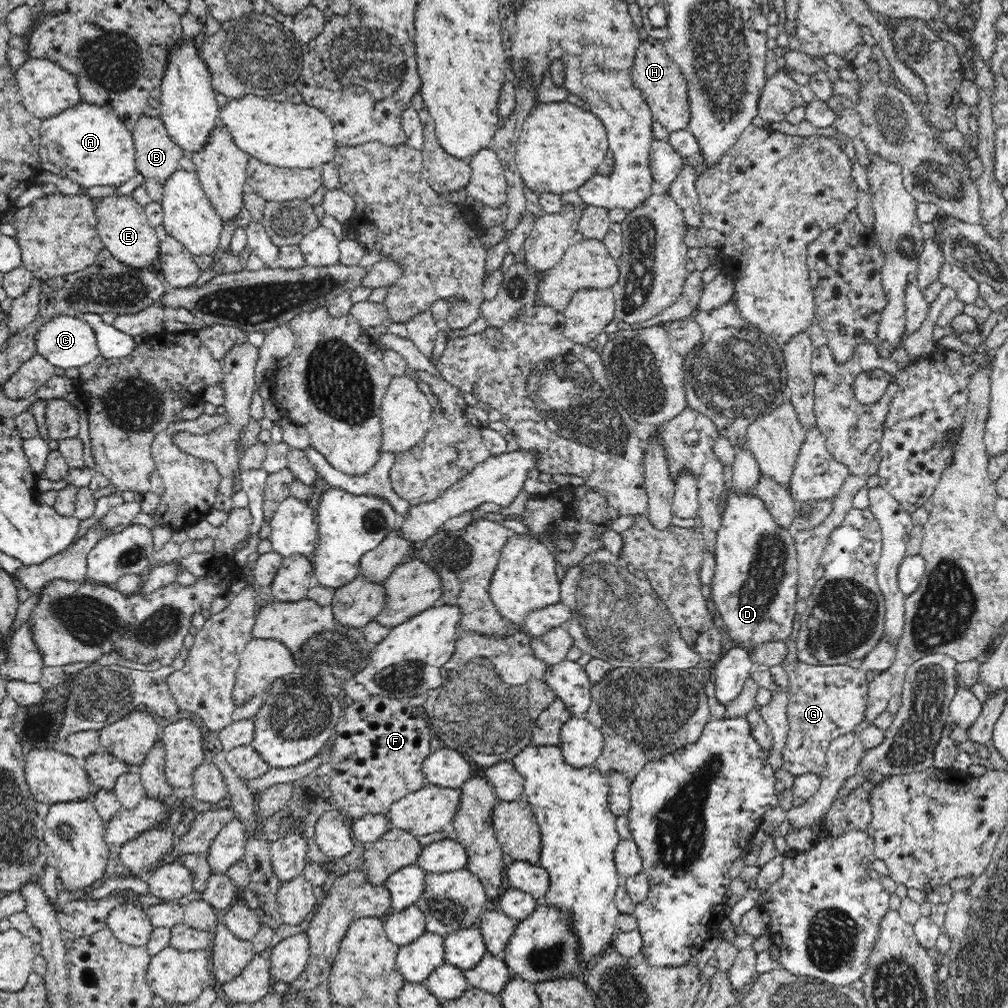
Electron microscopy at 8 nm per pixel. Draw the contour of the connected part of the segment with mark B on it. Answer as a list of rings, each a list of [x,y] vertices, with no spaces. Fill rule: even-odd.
[[[141,116],[133,130],[137,173],[147,179],[168,180],[185,155],[170,139],[161,117]]]

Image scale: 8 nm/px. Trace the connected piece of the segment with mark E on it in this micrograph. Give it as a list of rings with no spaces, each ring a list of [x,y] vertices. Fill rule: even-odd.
[[[112,195],[104,197],[104,200],[97,207],[96,217],[98,217],[99,237],[102,239],[104,248],[110,251],[116,260],[130,267],[156,270],[160,256],[160,239],[155,228],[147,220],[145,208],[135,202],[132,196]]]

